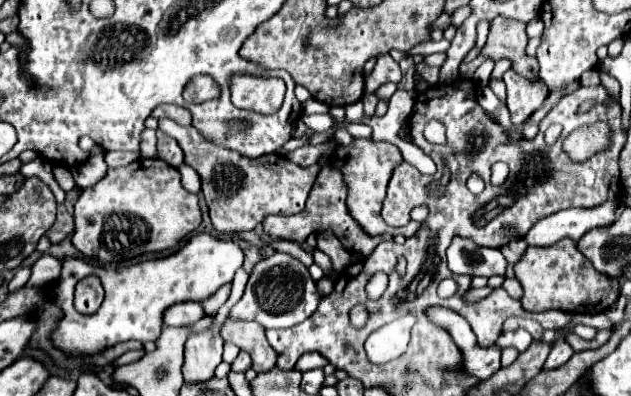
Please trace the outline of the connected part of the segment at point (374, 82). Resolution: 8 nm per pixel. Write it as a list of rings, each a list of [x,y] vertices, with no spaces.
[[[382,53],[382,55],[376,57],[376,67],[374,67],[372,75],[366,77],[366,91],[374,93],[376,87],[380,87],[388,81],[398,83],[400,79],[402,79],[402,73],[400,73],[398,63],[388,53]]]

